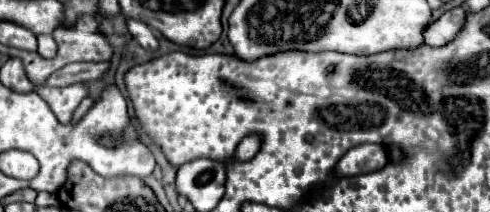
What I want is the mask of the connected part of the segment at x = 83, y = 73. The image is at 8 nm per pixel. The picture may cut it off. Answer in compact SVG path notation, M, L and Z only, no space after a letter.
M101 61L101 63L69 63L63 69L55 71L49 77L49 85L51 87L65 87L65 85L73 85L73 83L85 83L85 81L97 81L103 79L103 75L107 73L111 61Z

